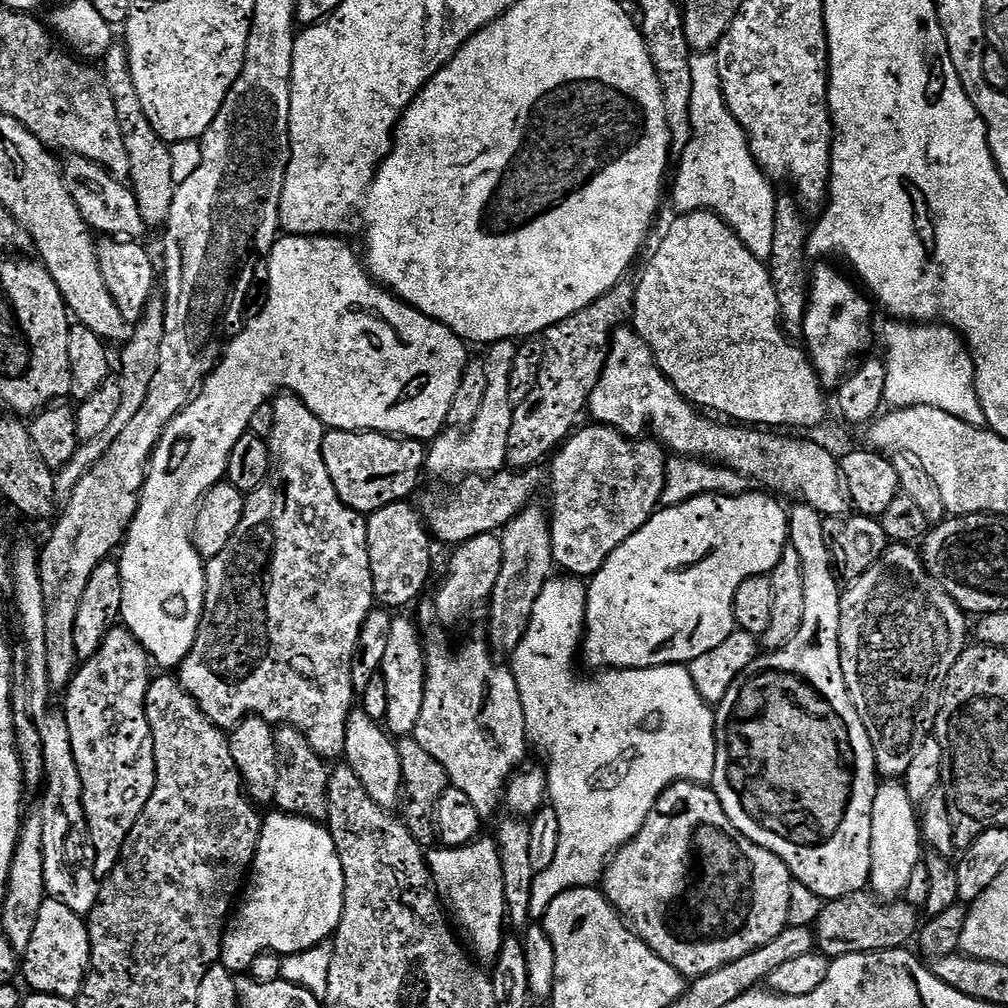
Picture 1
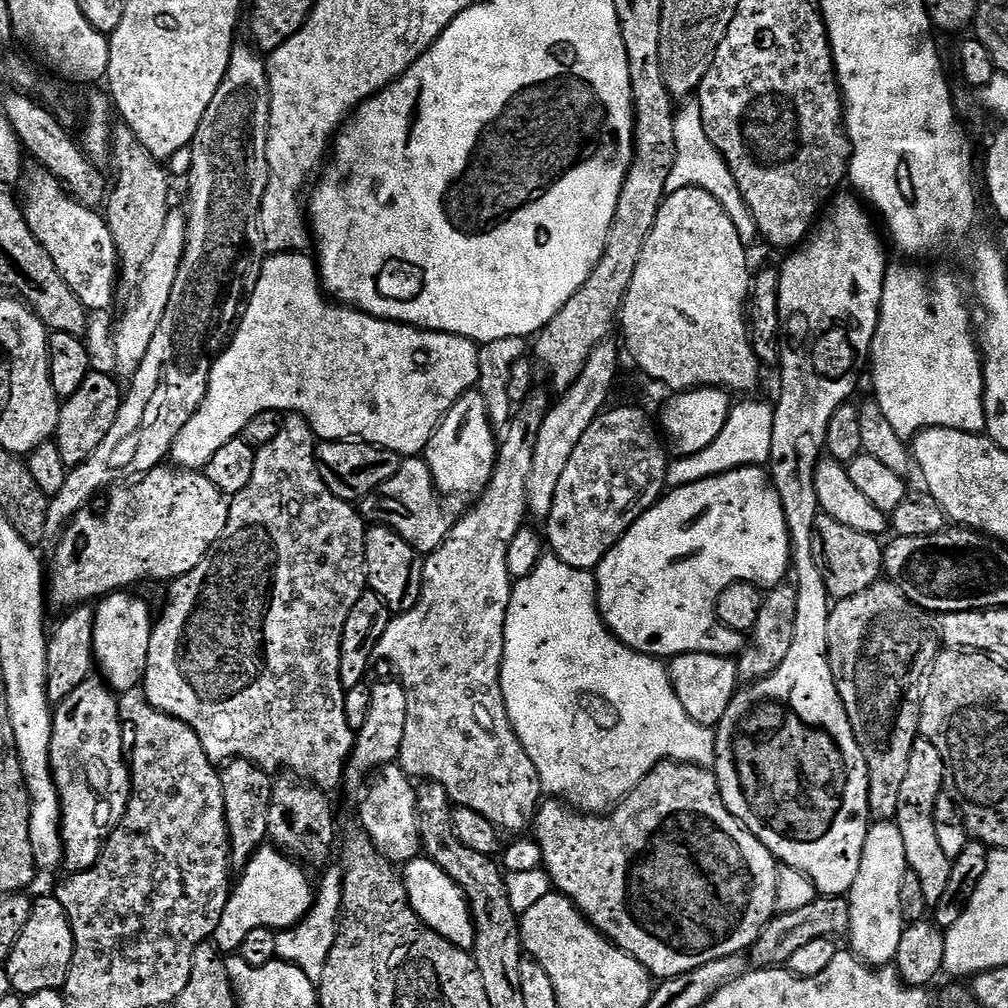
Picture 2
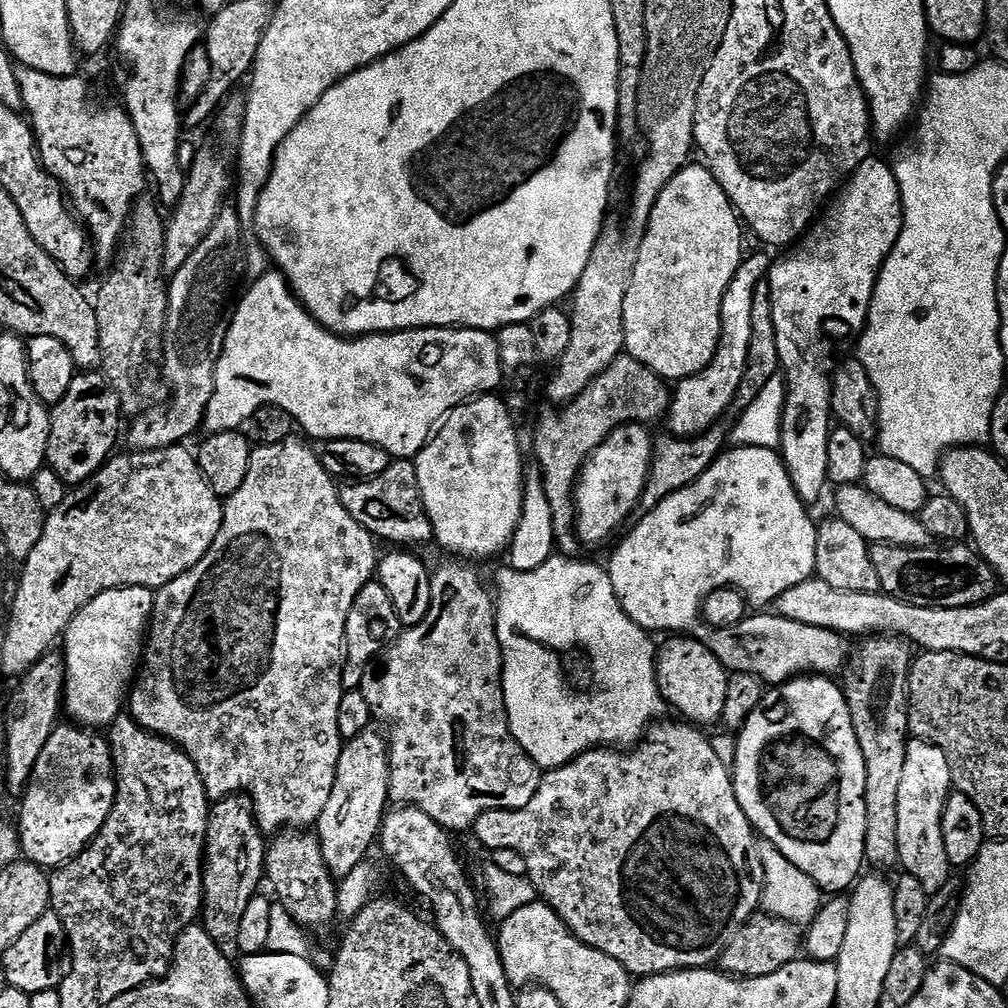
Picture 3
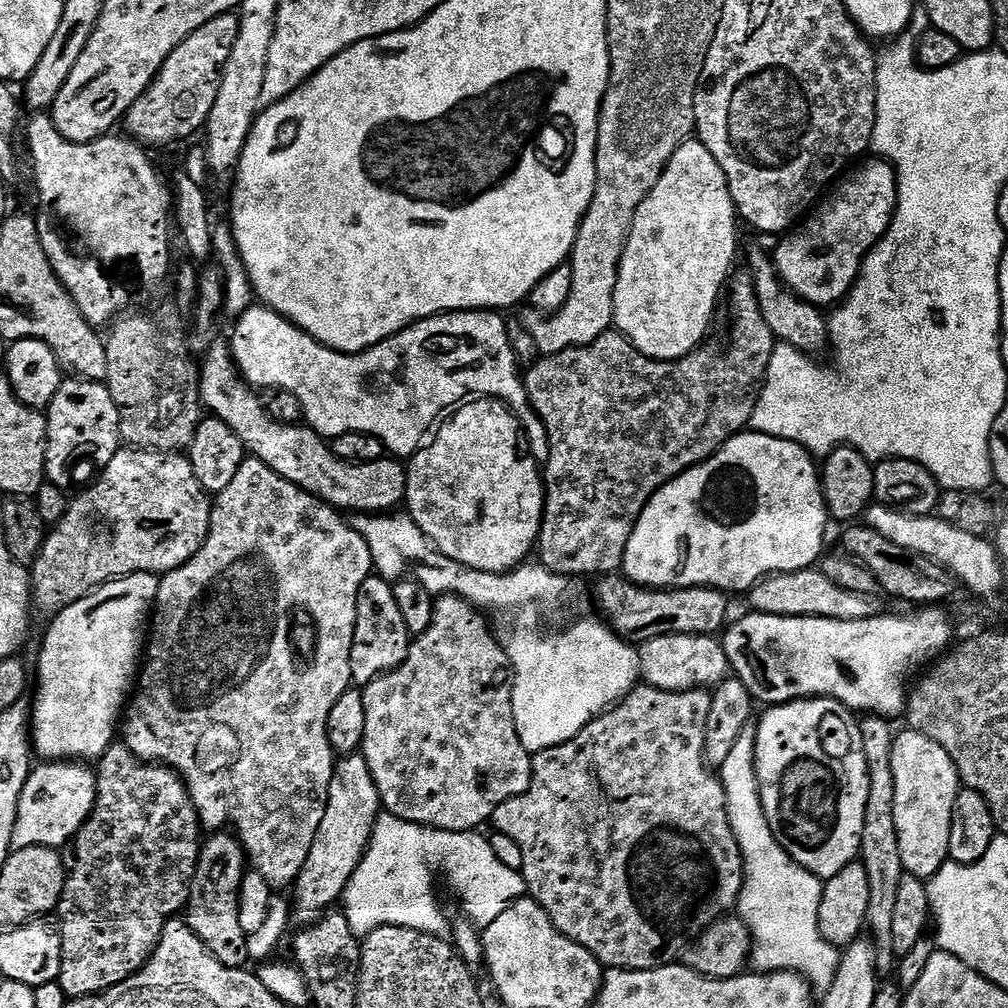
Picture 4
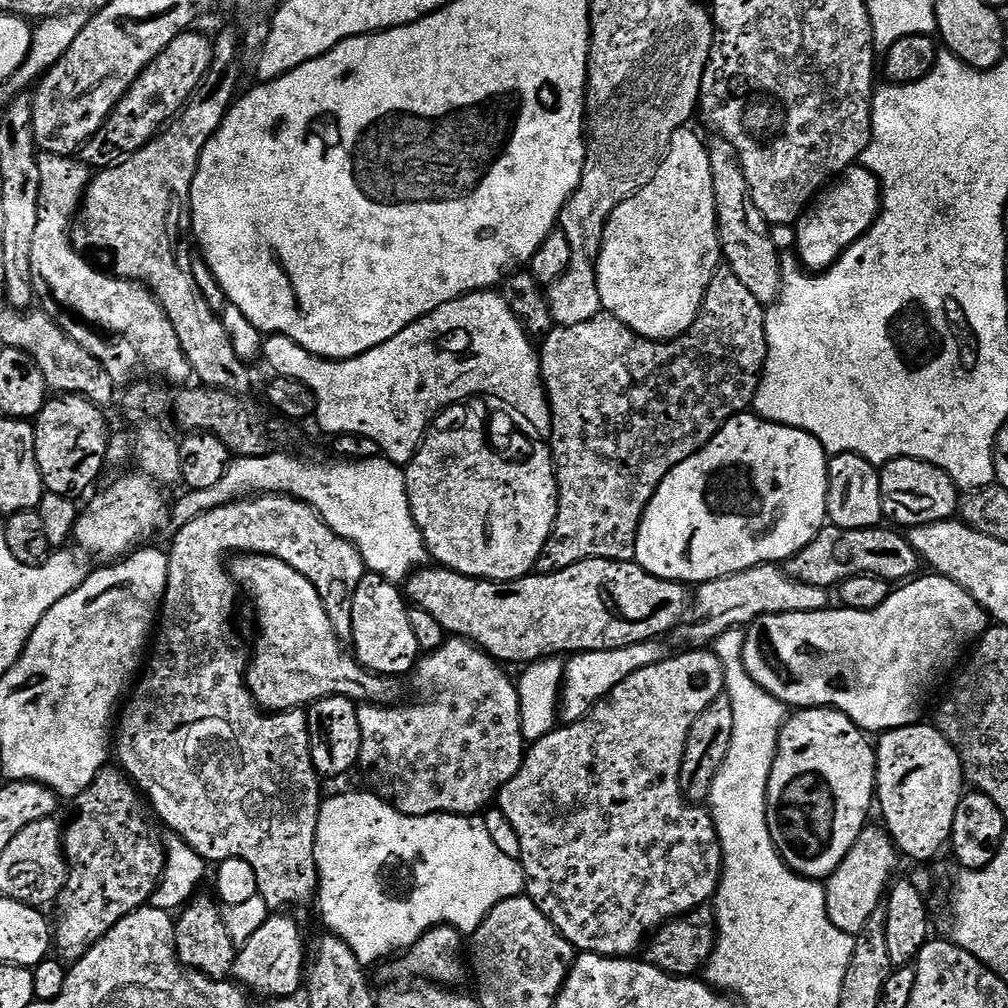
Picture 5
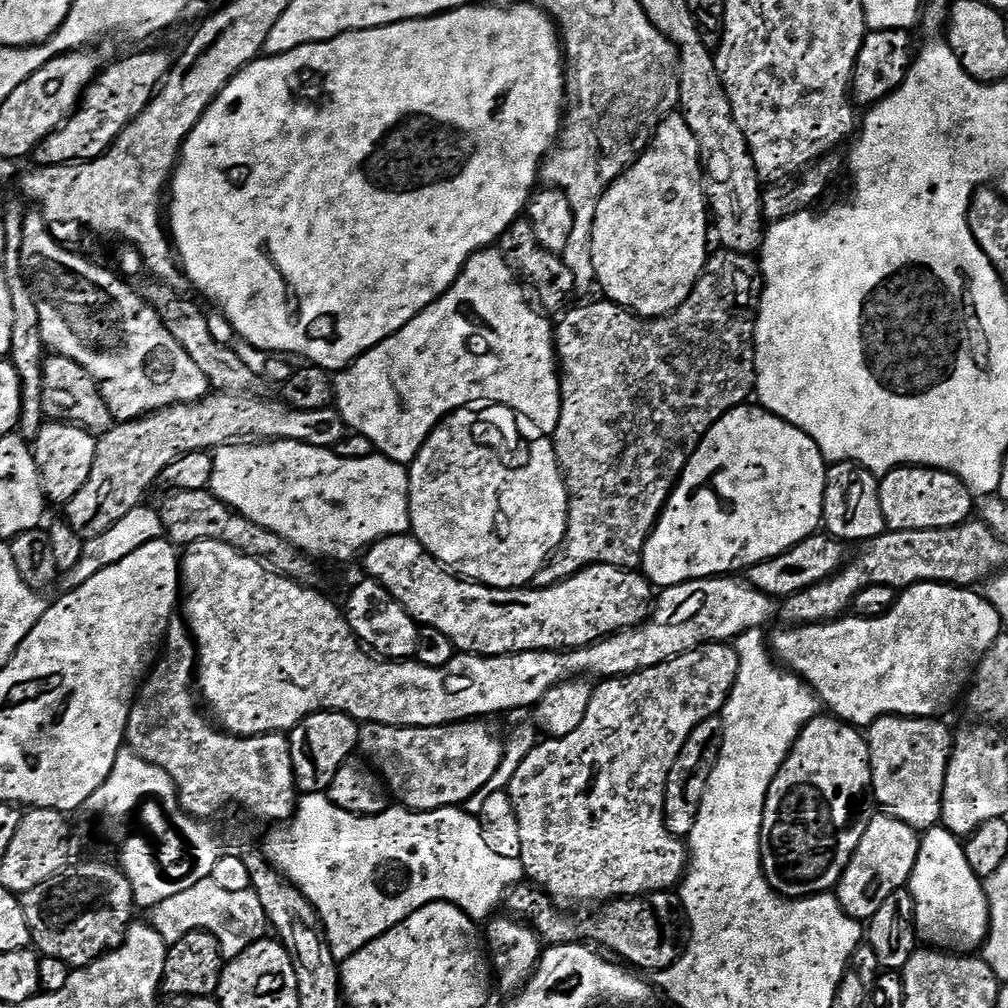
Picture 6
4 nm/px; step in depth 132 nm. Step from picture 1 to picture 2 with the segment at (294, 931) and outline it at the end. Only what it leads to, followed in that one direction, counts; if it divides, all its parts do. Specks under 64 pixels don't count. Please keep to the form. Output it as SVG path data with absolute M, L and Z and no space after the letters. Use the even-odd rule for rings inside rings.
M275 846L259 848L250 858L248 865L239 873L240 881L237 884L235 881L234 887L231 889L226 902L226 910L222 910L222 918L216 927L215 947L221 953L232 954L240 949L242 942L246 942L246 934L250 934L250 930L258 930L259 928L288 929L304 919L313 905L314 884L313 881L308 881L308 876L303 871L307 872L291 856L285 856L279 848Z

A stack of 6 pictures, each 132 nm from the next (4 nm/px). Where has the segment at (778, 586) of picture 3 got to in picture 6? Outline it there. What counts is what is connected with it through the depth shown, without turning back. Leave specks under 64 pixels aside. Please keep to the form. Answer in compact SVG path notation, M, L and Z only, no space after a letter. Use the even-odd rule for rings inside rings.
M755 403L739 404L736 408L729 410L722 418L718 418L718 422L714 422L714 426L710 426L706 438L702 438L702 442L696 448L696 453L688 459L688 465L684 467L679 482L676 483L666 506L660 512L660 521L654 526L644 547L643 575L647 576L657 589L663 590L675 584L685 584L691 580L708 580L712 576L736 574L739 573L739 568L740 571L746 570L758 562L766 562L770 558L790 550L795 544L813 535L821 527L824 519L824 491L828 481L828 470L829 465L826 463L824 455L820 453L820 448L802 430L798 430L790 422L778 418L774 413L768 412Z

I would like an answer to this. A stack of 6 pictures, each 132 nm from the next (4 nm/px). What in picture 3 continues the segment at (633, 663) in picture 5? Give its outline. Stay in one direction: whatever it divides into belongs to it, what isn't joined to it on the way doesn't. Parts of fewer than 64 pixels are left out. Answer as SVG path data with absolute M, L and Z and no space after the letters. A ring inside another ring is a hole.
M676 634L663 645L659 645L656 654L656 681L660 687L660 696L669 709L677 708L681 712L685 721L691 722L696 726L705 726L704 724L717 723L722 714L722 706L726 706L726 690L728 689L728 669L718 662L718 658L708 649L707 643L703 639L692 640L691 635Z

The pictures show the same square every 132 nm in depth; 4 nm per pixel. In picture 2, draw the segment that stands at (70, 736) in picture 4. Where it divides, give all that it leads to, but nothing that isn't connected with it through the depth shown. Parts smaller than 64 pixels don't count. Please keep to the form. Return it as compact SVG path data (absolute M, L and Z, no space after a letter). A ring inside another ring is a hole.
M117 590L103 597L95 605L96 625L92 639L92 654L95 663L104 673L103 679L113 692L119 694L126 690L141 687L146 674L146 658L150 654L150 638L154 612L148 609L144 600L139 600L128 590Z

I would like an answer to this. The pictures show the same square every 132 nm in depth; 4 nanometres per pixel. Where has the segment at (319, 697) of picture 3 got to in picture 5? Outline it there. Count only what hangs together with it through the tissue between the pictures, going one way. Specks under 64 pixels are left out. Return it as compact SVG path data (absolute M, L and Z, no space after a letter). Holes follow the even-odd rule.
M256 494L251 498L241 498L209 512L202 512L192 520L183 521L179 527L176 537L172 540L172 548L170 547L168 552L168 581L166 582L164 602L158 613L158 631L155 633L154 643L151 645L150 655L146 660L146 667L143 669L138 683L131 689L132 697L130 697L130 692L127 697L128 705L126 705L127 700L123 705L122 715L118 720L118 731L114 736L114 756L115 759L116 756L120 759L119 767L126 773L129 781L146 797L154 816L154 811L156 811L155 819L157 821L160 819L168 827L169 833L182 837L190 846L190 850L197 852L205 862L242 858L242 862L247 862L254 870L254 874L258 878L258 895L266 902L268 909L292 910L288 908L294 907L295 904L306 903L311 896L313 899L318 892L316 831L322 803L322 795L320 796L322 778L314 770L314 762L310 758L307 711L293 710L269 714L261 709L255 698L252 697L251 690L248 689L246 673L250 667L250 660L247 655L244 657L244 652L240 649L240 640L236 637L235 630L232 629L232 611L236 608L238 585L230 575L229 569L228 572L224 569L224 559L231 552L244 552L240 554L251 554L252 556L274 556L282 562L286 562L286 566L298 570L298 574L305 576L316 587L320 597L324 599L324 606L328 610L330 622L334 626L337 636L344 642L351 641L352 638L354 590L358 590L358 582L362 582L362 578L366 574L364 560L358 554L356 547L346 542L338 534L334 534L330 530L330 526L326 526L324 519L314 509L308 504L301 503L300 500L293 499L292 496Z

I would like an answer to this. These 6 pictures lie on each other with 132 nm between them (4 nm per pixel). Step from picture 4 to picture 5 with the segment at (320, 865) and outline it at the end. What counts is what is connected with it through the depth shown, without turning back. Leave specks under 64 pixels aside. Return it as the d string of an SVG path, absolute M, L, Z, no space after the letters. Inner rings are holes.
M272 914L268 920L258 930L258 934L254 934L254 938L250 938L250 942L246 942L236 953L236 967L234 976L237 981L245 989L257 992L260 996L272 996L271 998L292 998L297 995L296 991L301 991L302 981L306 976L306 956L304 960L304 936L300 933L300 928L291 920L288 914Z

